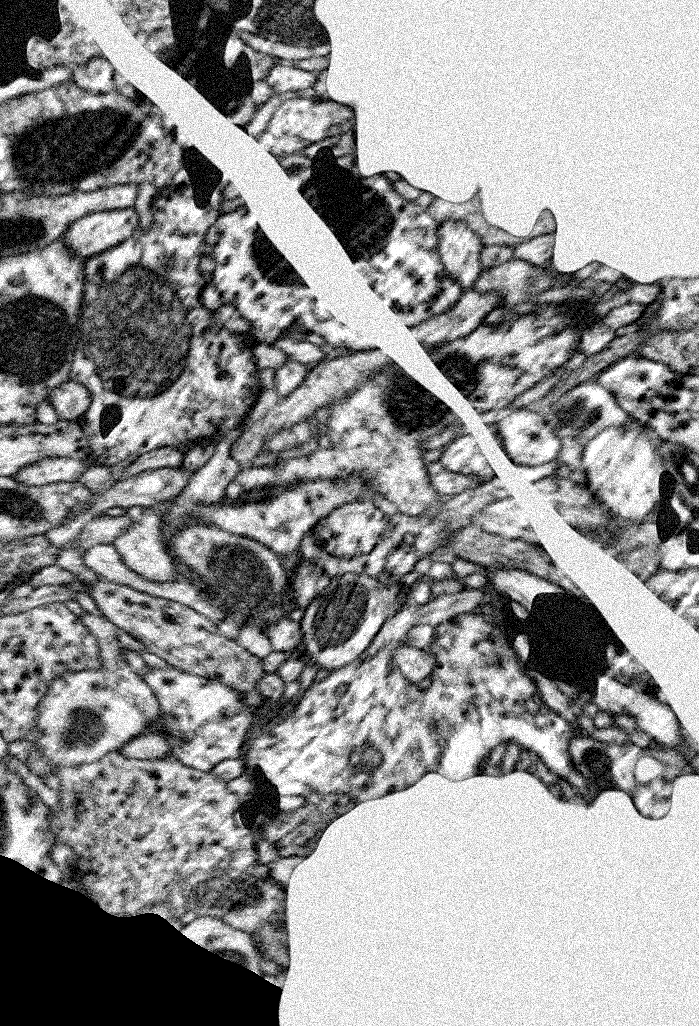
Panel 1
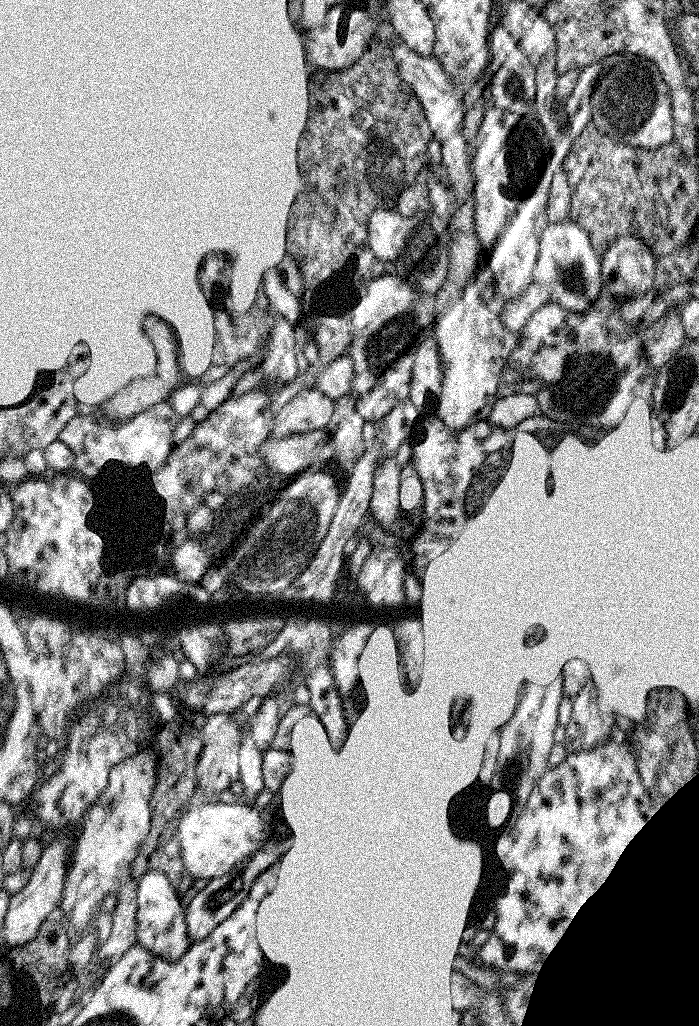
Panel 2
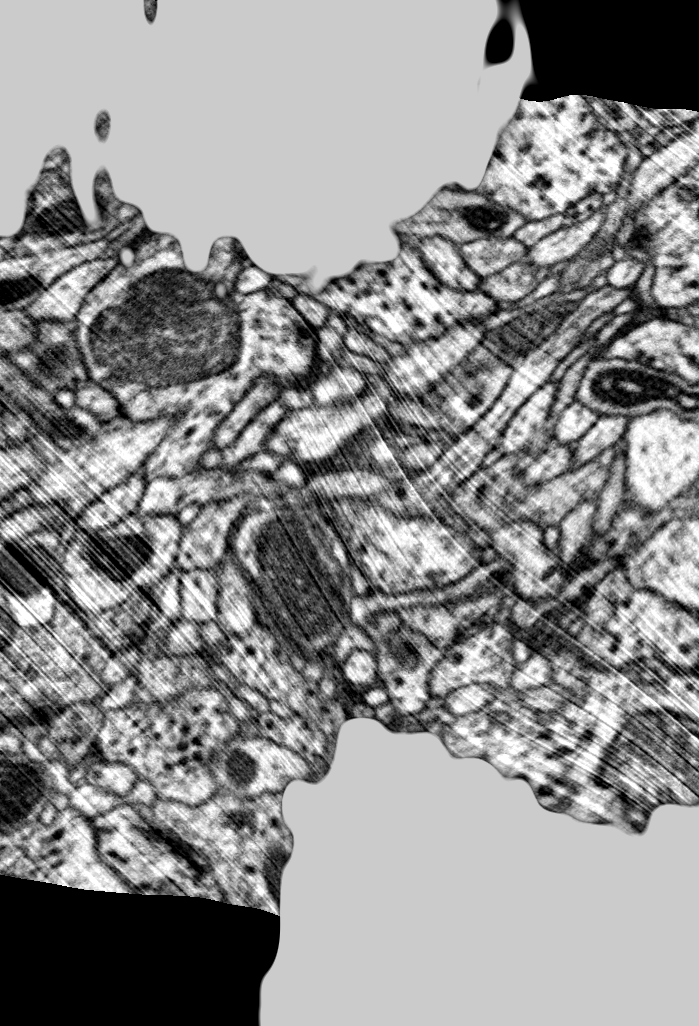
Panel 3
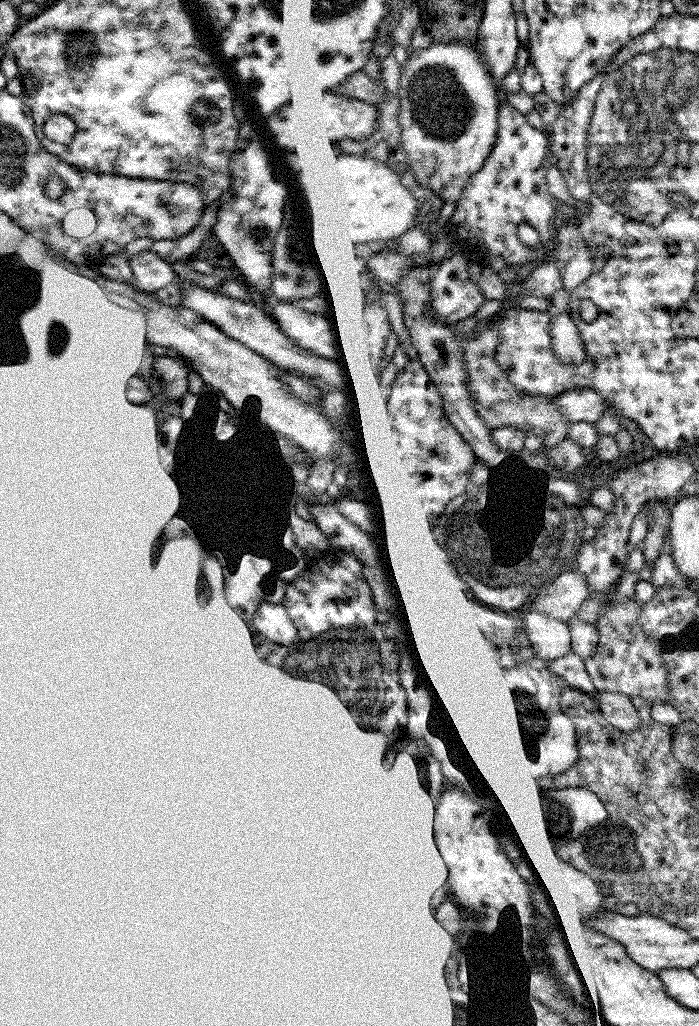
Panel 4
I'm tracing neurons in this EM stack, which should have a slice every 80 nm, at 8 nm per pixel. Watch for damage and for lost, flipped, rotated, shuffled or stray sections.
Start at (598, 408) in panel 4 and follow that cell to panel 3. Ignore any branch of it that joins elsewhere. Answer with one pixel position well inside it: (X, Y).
(403, 664)

